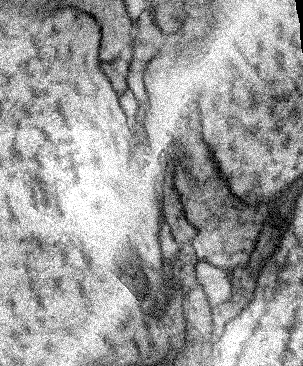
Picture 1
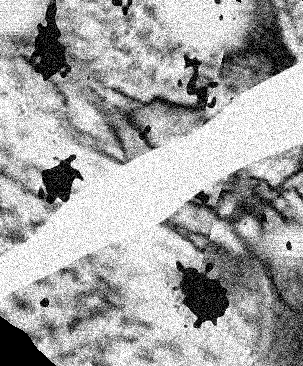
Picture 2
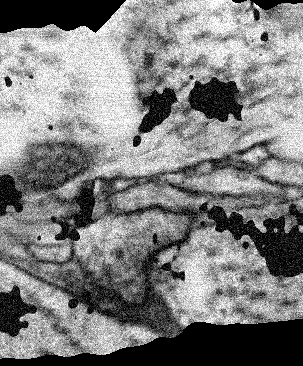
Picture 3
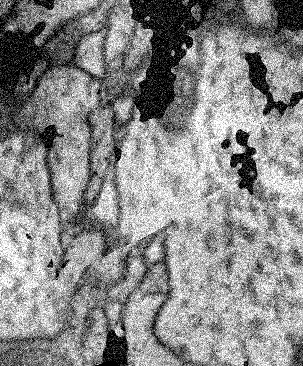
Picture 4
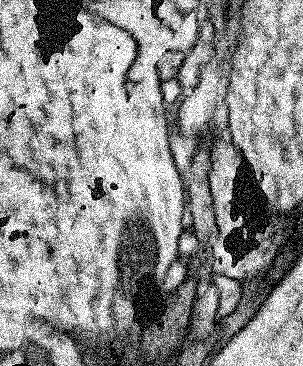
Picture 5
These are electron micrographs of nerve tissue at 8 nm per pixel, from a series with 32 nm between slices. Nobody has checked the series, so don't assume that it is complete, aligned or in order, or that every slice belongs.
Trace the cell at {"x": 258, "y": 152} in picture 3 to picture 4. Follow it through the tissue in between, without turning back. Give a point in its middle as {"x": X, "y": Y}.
{"x": 153, "y": 254}

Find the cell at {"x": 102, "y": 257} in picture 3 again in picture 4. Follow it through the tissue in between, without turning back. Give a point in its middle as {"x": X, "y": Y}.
{"x": 60, "y": 105}

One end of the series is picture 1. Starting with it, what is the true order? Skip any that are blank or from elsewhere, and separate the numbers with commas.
1, 4, 5, 2, 3

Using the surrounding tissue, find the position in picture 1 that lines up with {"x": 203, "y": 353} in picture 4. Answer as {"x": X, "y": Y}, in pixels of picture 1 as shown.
{"x": 60, "y": 18}

